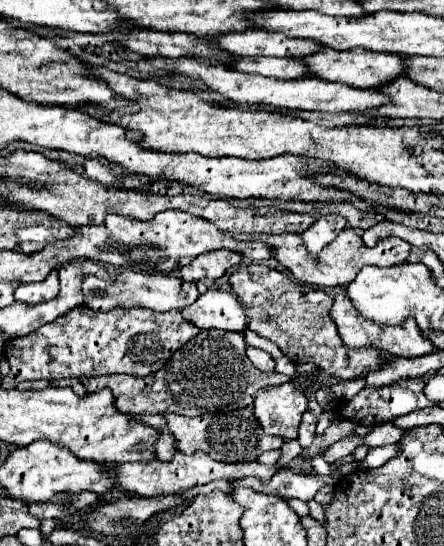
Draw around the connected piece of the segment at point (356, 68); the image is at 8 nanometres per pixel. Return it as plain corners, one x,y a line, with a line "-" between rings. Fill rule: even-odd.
325,46
321,54
313,54
313,58
301,58
301,60
305,62
305,66
309,66
309,70
313,70
315,78
321,78
327,82
341,82
341,84
357,86
357,88
375,88
403,74
403,58
399,54
369,52
365,48
333,50

